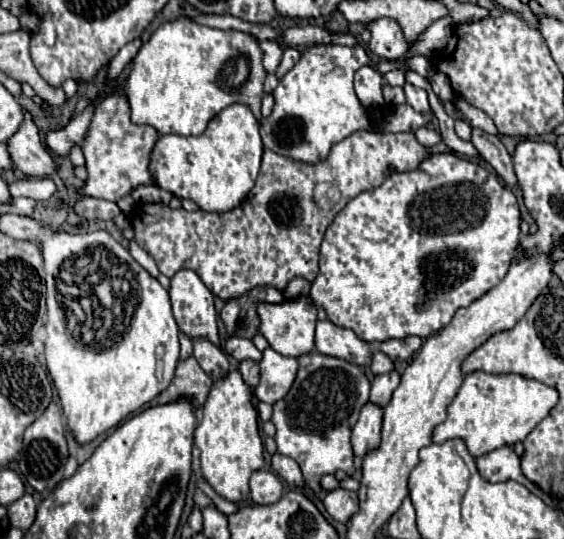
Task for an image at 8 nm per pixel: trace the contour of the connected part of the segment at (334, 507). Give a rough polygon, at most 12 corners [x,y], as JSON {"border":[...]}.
{"border":[[329,491],[323,499],[327,513],[347,523],[359,511],[357,493]]}

